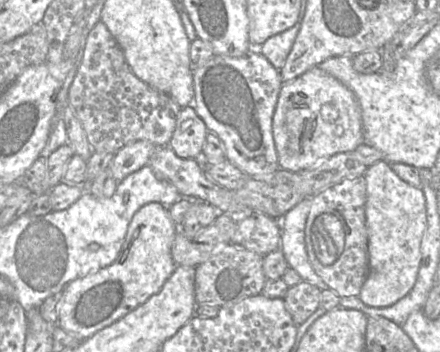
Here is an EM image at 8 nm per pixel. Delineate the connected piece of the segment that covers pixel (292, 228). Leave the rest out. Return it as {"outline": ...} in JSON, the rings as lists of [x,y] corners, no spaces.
{"outline":[[[306,197],[280,219],[279,249],[284,254],[289,267],[294,269],[303,281],[324,290],[329,288],[314,271],[306,252],[305,226],[311,205],[312,197]]]}

